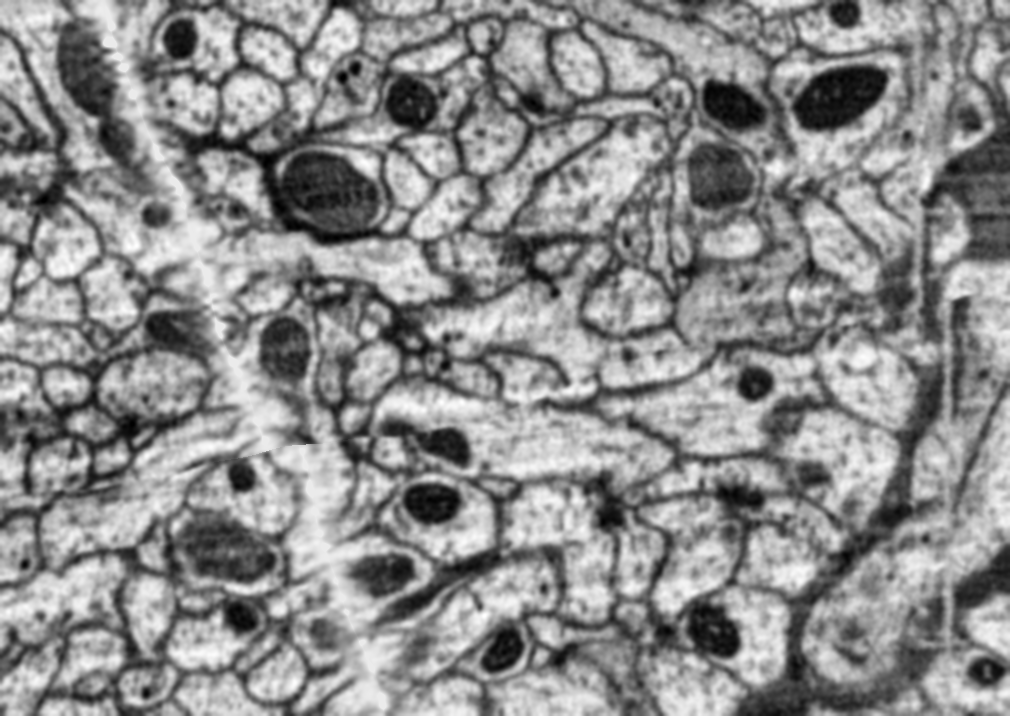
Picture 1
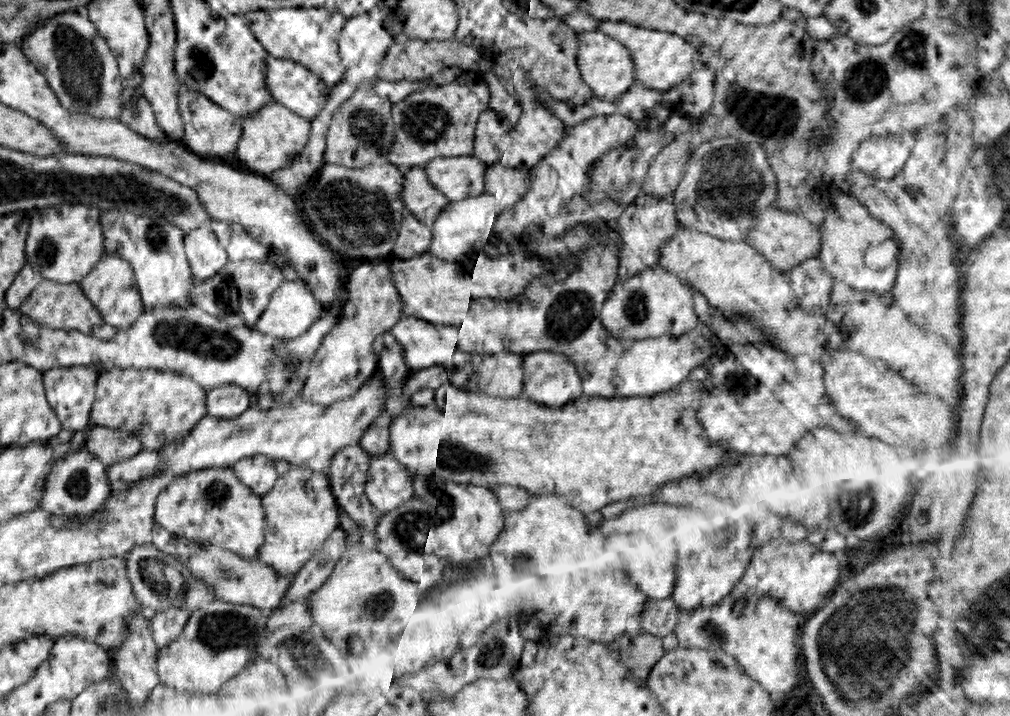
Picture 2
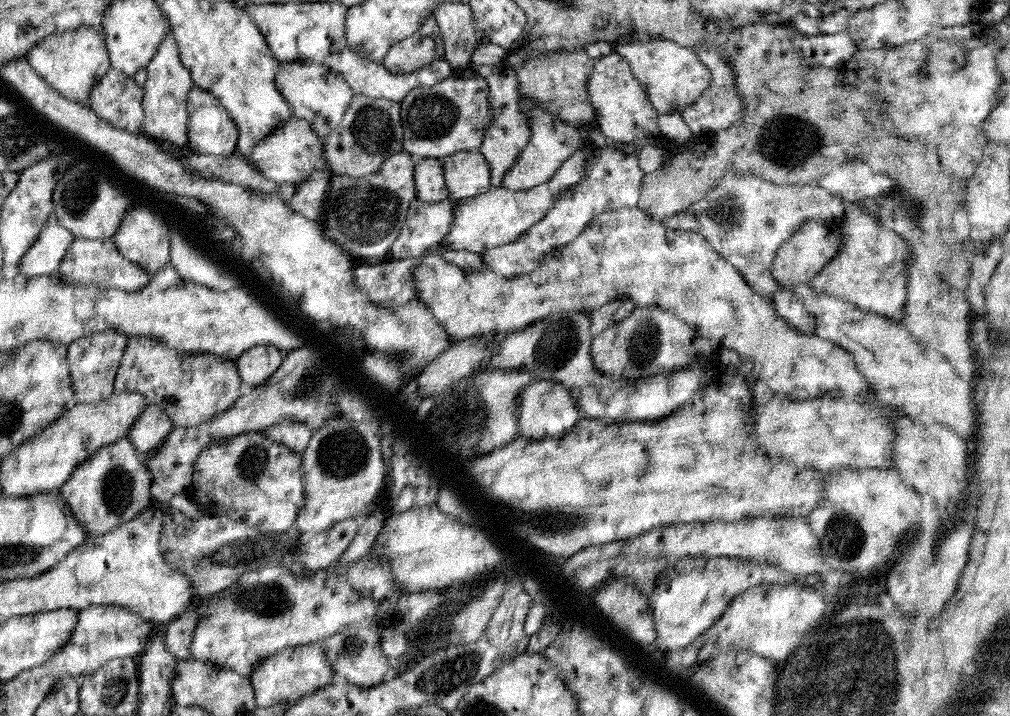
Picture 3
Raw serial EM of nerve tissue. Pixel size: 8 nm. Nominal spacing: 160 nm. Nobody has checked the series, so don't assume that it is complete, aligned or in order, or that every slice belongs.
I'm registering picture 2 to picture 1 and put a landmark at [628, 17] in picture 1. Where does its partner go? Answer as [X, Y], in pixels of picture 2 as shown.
[641, 10]

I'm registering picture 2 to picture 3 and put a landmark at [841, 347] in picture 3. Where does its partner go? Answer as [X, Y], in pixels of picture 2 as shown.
[841, 329]

